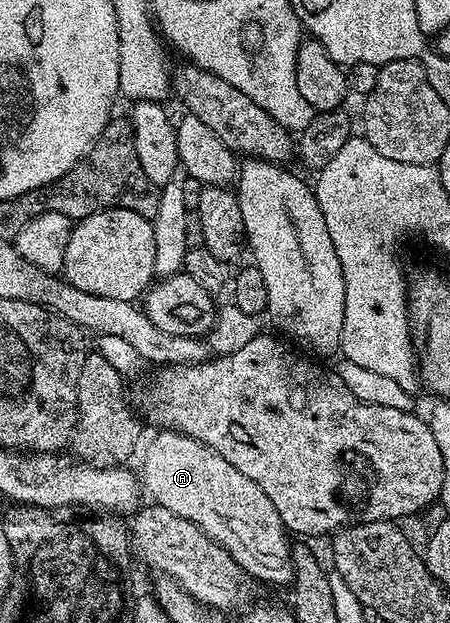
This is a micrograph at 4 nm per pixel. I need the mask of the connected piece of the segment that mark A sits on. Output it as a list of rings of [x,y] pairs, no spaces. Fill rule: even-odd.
[[[168,429],[158,430],[156,434],[139,470],[144,494],[148,498],[150,495],[156,506],[171,509],[171,513],[187,517],[187,521],[203,529],[207,537],[231,553],[250,580],[262,579],[277,587],[292,584],[291,543],[267,493],[198,439]]]

